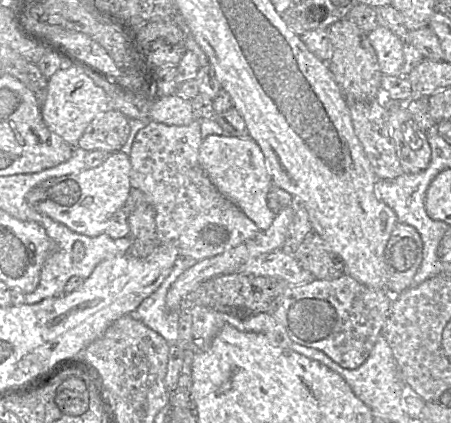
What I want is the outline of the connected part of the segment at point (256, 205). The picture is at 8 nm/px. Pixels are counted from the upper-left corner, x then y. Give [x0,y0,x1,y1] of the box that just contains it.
[198,135,276,231]

